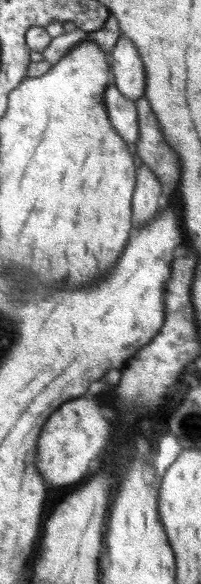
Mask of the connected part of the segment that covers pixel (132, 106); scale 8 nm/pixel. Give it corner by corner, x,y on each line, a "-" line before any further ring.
113,83
105,89
105,107
113,129
127,143
139,139
138,111
136,101
125,98

